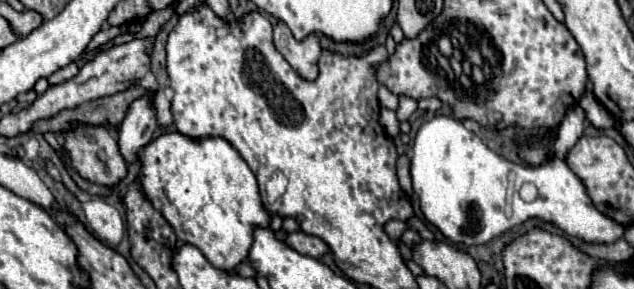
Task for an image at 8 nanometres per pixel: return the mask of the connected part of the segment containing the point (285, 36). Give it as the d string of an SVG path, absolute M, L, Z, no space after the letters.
M278 22L274 26L274 46L302 78L314 80L318 76L318 58L322 48L316 34L296 40L290 28L284 22Z

